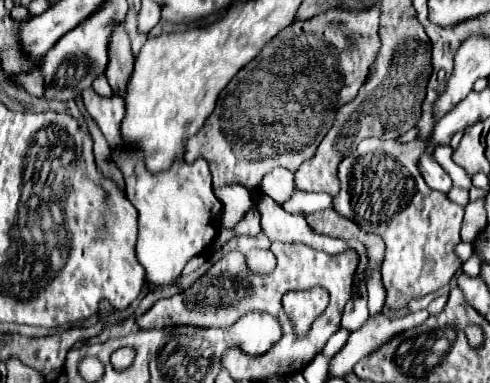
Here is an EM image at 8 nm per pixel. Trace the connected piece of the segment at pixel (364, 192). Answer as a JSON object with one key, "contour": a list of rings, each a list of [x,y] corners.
{"contour":[[[368,138],[364,142],[360,142],[356,146],[356,150],[342,160],[340,164],[340,192],[334,196],[334,210],[346,218],[350,218],[352,222],[356,222],[360,228],[364,228],[364,232],[374,232],[378,236],[384,238],[386,242],[386,256],[384,256],[384,262],[382,262],[382,280],[384,280],[384,288],[386,288],[386,306],[390,308],[404,308],[412,298],[422,298],[430,292],[436,292],[438,288],[446,286],[450,282],[450,278],[460,270],[462,266],[462,260],[460,256],[454,252],[454,246],[460,242],[460,224],[462,224],[462,214],[464,214],[464,208],[460,204],[454,204],[446,198],[446,194],[442,192],[436,192],[432,188],[428,188],[424,184],[424,178],[420,176],[420,170],[418,170],[418,158],[422,156],[424,152],[424,144],[426,140],[412,140],[408,144],[398,144],[398,140],[384,140],[384,138]]]}

